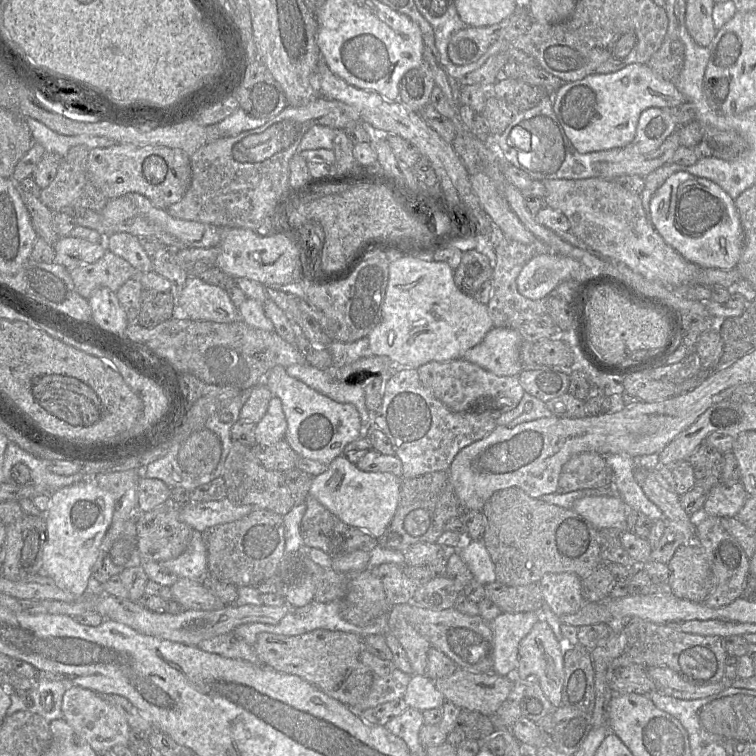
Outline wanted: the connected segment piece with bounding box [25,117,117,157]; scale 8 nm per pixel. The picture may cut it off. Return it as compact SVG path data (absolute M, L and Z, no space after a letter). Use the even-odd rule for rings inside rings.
M31 117L25 118L25 121L30 128L33 141L42 145L46 152L57 154L60 157L65 156L70 148L76 145L85 145L89 149L93 149L117 144L117 141L114 139L104 136L86 134L75 136L61 135Z

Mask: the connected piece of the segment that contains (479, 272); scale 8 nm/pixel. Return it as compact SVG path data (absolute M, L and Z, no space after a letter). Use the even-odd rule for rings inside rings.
M472 249L463 252L460 264L454 270L454 282L462 292L474 295L486 280L492 278L492 274L492 261L487 255Z

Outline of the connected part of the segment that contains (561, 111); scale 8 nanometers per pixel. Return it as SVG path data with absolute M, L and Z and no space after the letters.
M629 64L616 72L562 84L553 95L553 110L574 148L583 154L630 145L641 112L651 107L672 108L685 101L674 83L664 80L647 64Z

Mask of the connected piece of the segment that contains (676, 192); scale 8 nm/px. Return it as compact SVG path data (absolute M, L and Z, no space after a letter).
M686 171L669 176L650 201L649 220L664 241L686 261L700 268L730 270L737 266L743 249L743 229L735 200L713 181Z

